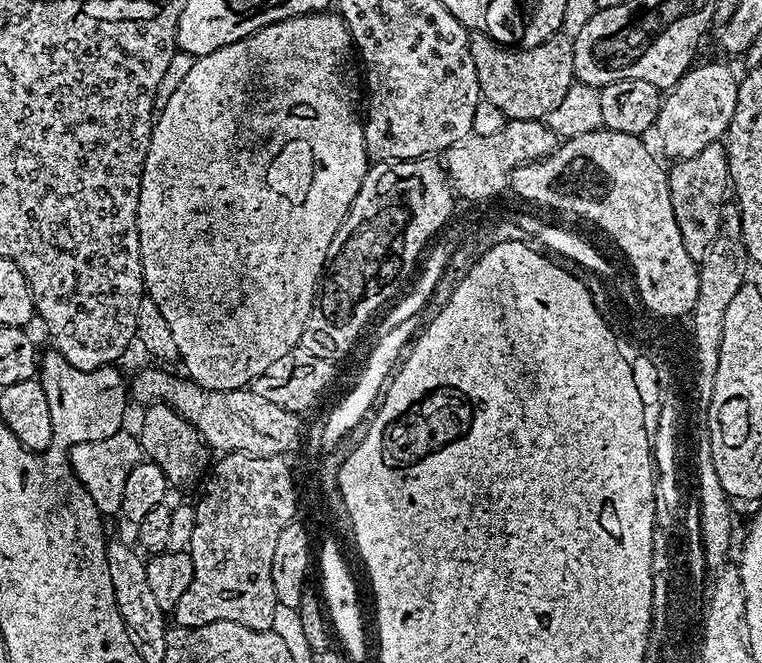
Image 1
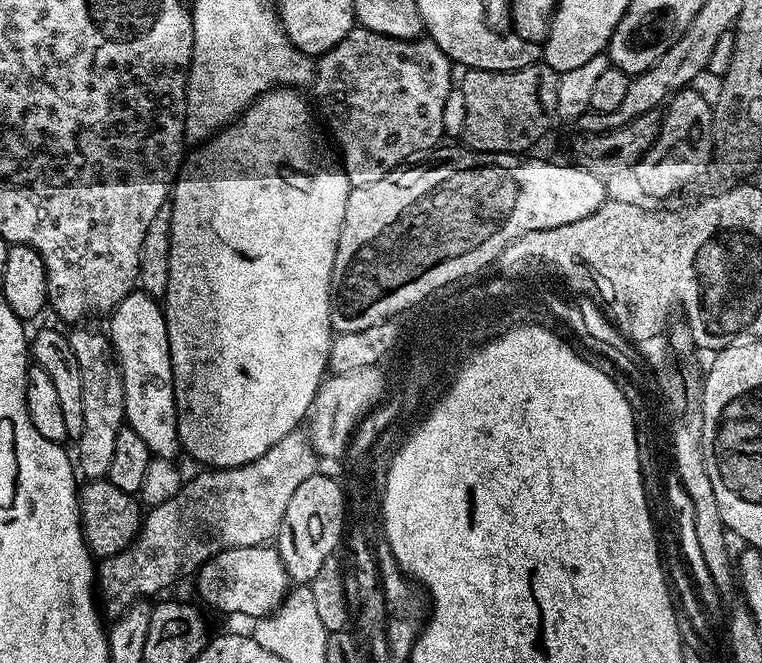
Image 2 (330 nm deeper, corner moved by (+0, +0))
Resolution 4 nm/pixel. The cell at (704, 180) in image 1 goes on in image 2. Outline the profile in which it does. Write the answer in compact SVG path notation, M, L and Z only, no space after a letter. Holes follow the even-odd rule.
M681 90L667 101L660 121L660 133L650 150L634 169L636 184L648 196L664 200L675 188L692 184L714 160L712 147L713 105L700 92ZM668 108L668 109L667 109Z

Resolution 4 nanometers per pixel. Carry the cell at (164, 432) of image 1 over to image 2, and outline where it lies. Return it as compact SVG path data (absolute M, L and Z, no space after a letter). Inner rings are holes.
M134 290L126 298L122 298L122 302L118 302L118 306L113 308L110 313L107 335L110 337L110 347L114 353L114 359L120 369L120 379L124 382L124 419L127 427L133 428L138 435L142 437L142 442L146 442L146 446L152 451L153 457L175 457L175 452L181 451L182 445L179 441L180 435L176 429L176 395L174 394L174 382L172 381L172 363L170 362L170 342L168 341L168 331L166 330L166 318L164 317L164 309L158 303L157 297L147 296L145 292Z

